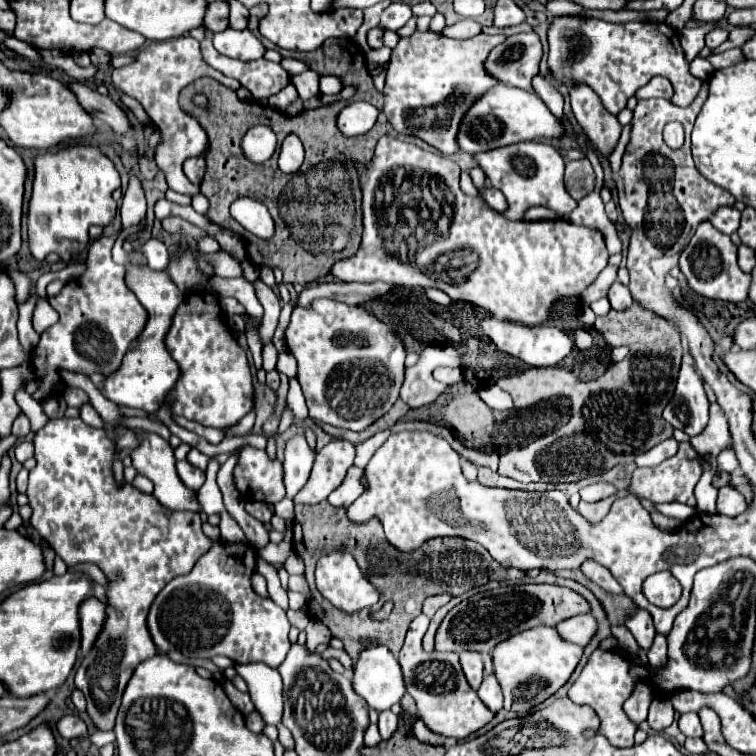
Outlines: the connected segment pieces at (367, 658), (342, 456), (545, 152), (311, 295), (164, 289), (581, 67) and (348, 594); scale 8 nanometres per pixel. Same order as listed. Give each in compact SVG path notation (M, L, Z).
M371 646L361 652L353 674L355 692L377 712L397 704L405 690L397 656L387 646Z
M331 440L315 454L313 470L305 490L295 496L295 504L317 504L327 500L327 496L343 482L347 468L353 466L355 446L347 440Z
M521 142L521 144L513 144L513 146L477 154L475 158L479 160L479 166L485 172L485 176L491 180L491 186L501 190L503 196L507 198L509 210L503 212L506 218L521 220L523 214L531 206L547 206L547 208L555 210L561 218L567 218L577 208L577 200L573 200L569 196L569 192L565 190L565 184L563 184L565 162L563 162L561 154L549 144Z
M313 282L305 286L299 294L299 306L309 306L315 298L333 298L347 304L365 304L369 300L375 300L383 294L393 290L391 284L385 282L373 282L373 284L361 284L361 282Z
M127 264L125 268L127 268L127 284L137 294L137 298L145 306L145 310L149 312L149 320L147 320L145 330L133 342L129 352L123 356L121 368L117 368L117 372L111 372L109 376L105 376L103 394L107 400L111 400L119 406L141 408L147 414L153 414L163 406L165 398L169 396L169 392L175 388L175 384L179 380L179 366L165 346L165 336L171 328L173 314L177 312L177 308L185 296L173 284L173 280L167 276L167 272L157 272L147 266L139 266L139 264Z
M557 18L549 26L549 66L561 80L589 84L611 114L619 114L627 100L653 76L665 76L673 84L677 94L670 101L683 108L695 100L703 86L703 80L689 72L679 34L663 22L609 24L603 20Z
M345 551L319 558L315 580L317 590L345 612L355 612L377 602L377 590L367 582L353 556Z

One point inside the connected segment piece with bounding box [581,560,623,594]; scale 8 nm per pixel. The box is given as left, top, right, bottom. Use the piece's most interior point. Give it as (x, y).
(596, 572)

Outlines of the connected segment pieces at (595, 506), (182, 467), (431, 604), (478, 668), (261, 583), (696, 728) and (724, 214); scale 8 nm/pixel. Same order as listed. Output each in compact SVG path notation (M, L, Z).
M621 488L621 490L617 490L613 496L609 496L609 498L605 498L605 500L599 500L599 502L579 502L579 506L577 506L577 510L587 518L587 520L601 520L607 512L609 512L609 508L611 508L611 504L617 500L617 498L621 498L621 496L629 496L631 492L627 490L627 488Z
M187 460L177 462L177 472L179 472L183 484L193 488L193 490L199 490L203 486L203 482L205 482L205 472L199 470L199 468L193 468Z
M443 594L443 596L431 596L431 598L427 598L425 600L425 604L423 604L423 614L425 616L433 616L441 606L445 606L447 602L451 600L451 596L449 594Z
M461 652L461 666L469 684L477 690L483 680L483 660L479 652Z
M255 571L251 577L251 586L257 594L261 594L261 597L268 598L269 594L267 591L267 582L265 578Z
M689 712L689 714L681 714L679 718L679 728L685 736L689 738L703 738L703 726L699 722L699 714Z
M725 206L725 208L719 208L717 212L713 212L711 222L719 232L733 234L739 228L739 218L741 218L741 212L735 206Z

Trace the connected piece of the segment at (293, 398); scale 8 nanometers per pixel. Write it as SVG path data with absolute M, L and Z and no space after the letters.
M289 380L287 402L289 402L289 406L293 408L293 412L295 412L297 418L301 418L301 420L309 420L307 406L305 406L305 398L303 398L303 392L301 392L301 386L299 386L297 380Z

